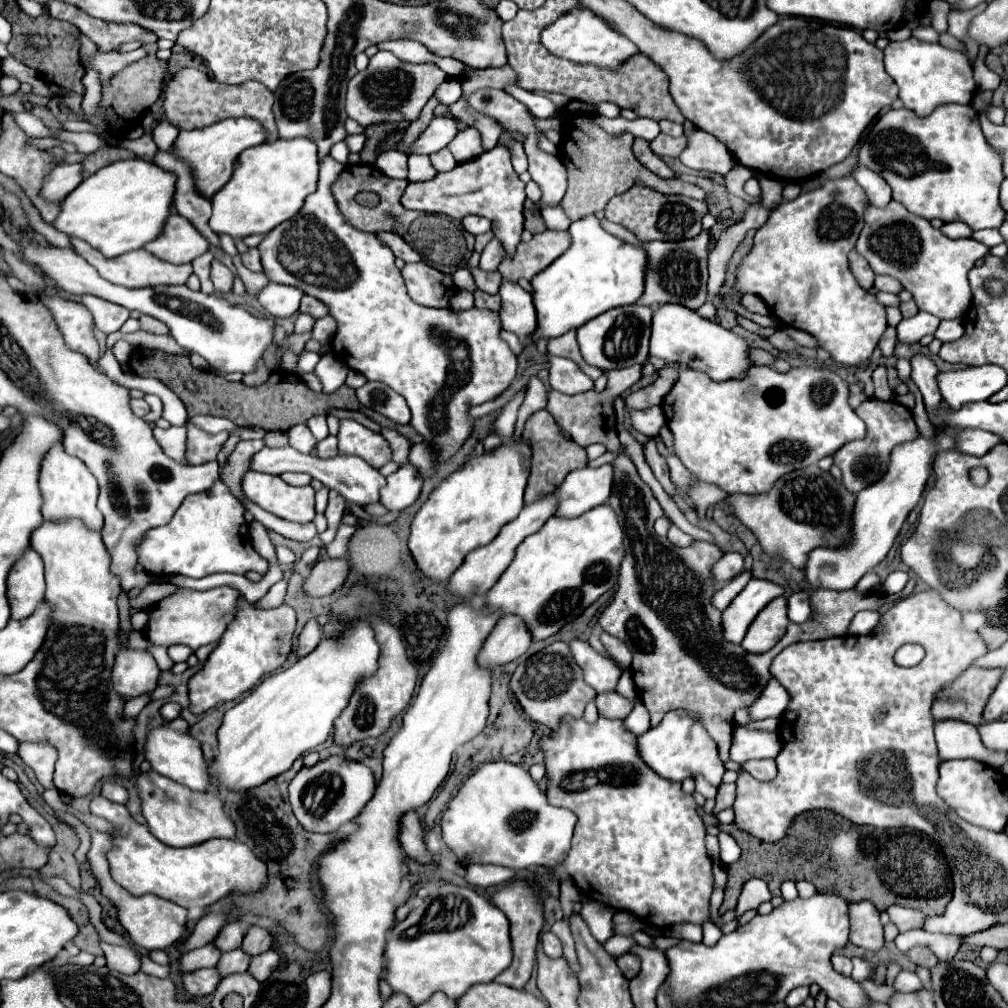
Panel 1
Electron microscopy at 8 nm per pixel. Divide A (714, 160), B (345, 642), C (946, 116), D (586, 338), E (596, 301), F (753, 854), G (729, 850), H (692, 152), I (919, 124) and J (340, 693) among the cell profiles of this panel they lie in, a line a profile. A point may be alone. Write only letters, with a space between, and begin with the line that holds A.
A H
B J
C I
D
E
F
G

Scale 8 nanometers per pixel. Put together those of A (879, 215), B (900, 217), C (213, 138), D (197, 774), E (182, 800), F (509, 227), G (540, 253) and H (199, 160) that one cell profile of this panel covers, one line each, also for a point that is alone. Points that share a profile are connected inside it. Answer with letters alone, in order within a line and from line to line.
A B
C H
D
E
F
G

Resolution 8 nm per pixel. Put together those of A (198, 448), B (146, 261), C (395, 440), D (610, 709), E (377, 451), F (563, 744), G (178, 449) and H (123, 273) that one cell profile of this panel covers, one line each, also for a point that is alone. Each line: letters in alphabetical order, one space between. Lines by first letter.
A
B H
C
D
E
F
G

